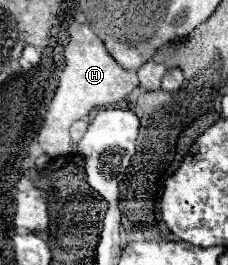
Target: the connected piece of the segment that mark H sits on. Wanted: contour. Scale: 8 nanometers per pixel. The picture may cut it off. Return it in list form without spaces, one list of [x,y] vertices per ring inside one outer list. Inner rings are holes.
[[[86,24],[70,26],[70,42],[64,50],[66,66],[60,74],[56,94],[48,106],[44,126],[38,132],[38,142],[50,158],[70,152],[70,126],[76,120],[86,118],[94,108],[108,108],[122,102],[134,88],[138,88],[136,70],[124,70],[106,50],[104,42]]]

